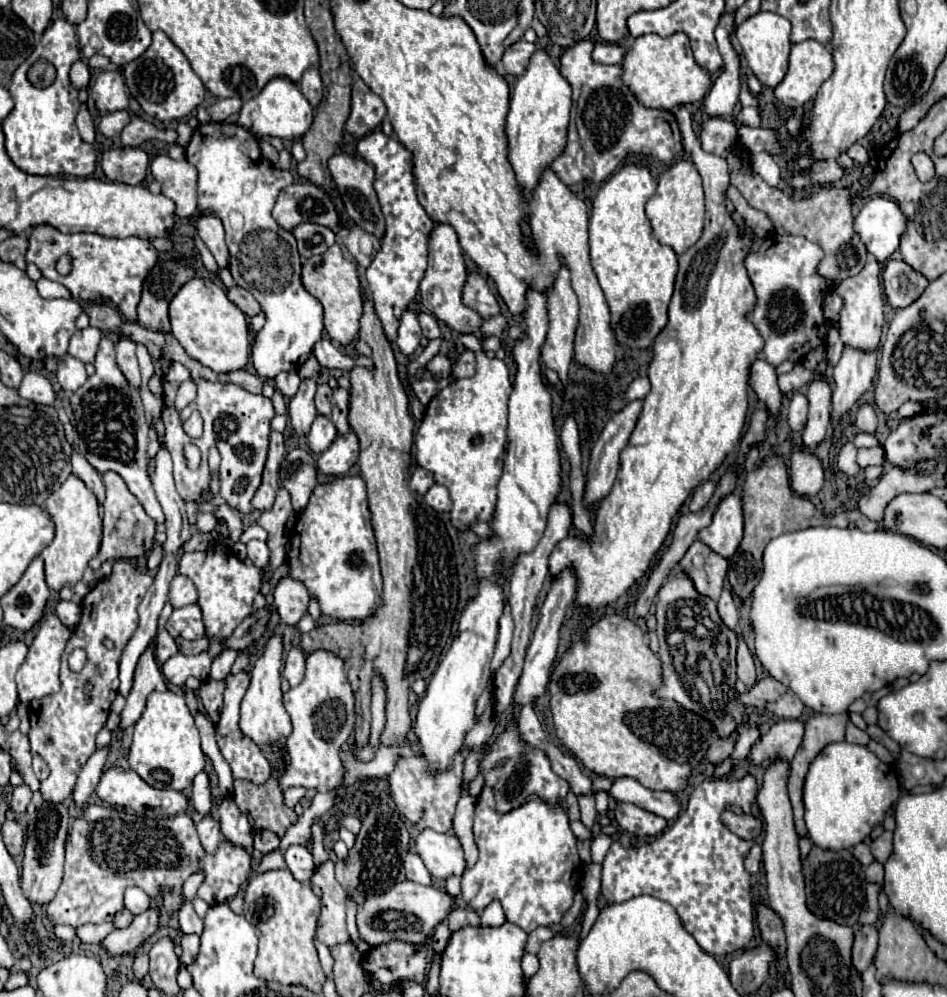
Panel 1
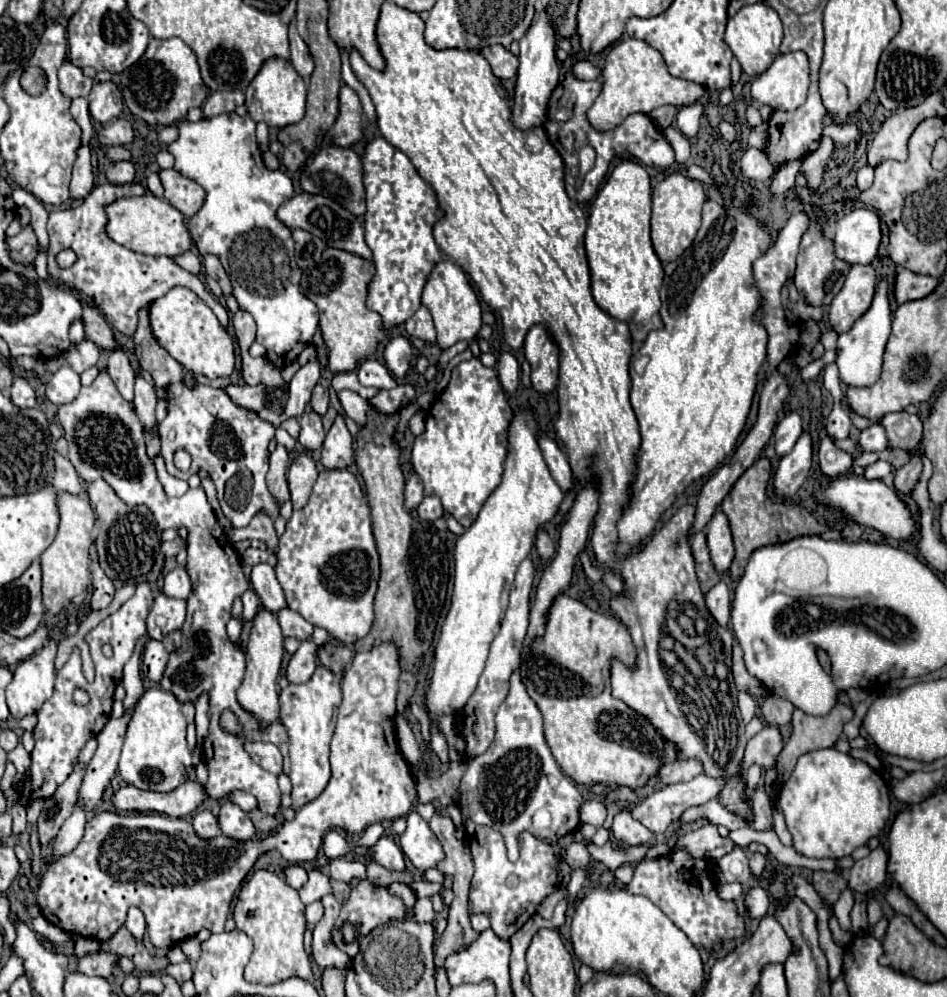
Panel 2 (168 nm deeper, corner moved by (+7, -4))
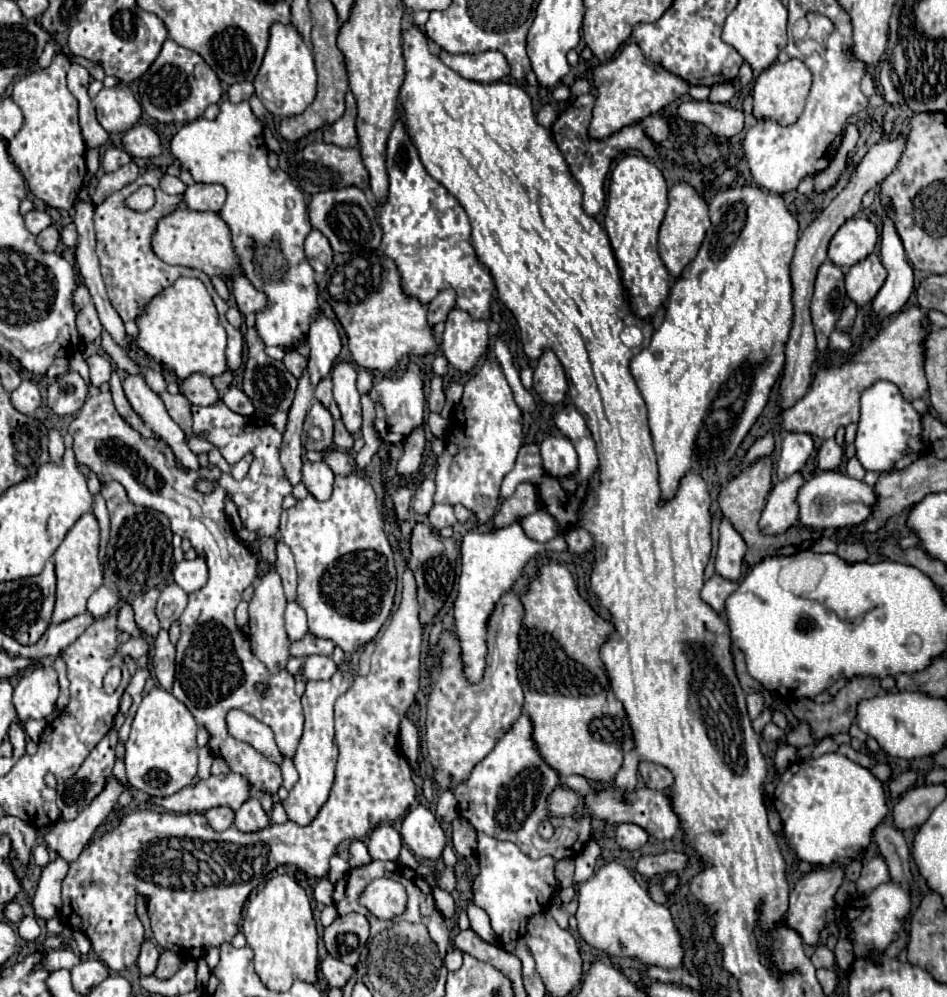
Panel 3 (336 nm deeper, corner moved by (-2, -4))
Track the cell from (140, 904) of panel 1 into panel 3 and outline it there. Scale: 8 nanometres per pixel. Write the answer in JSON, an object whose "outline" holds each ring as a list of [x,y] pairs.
{"outline":[[[144,942],[142,950],[140,950],[140,956],[138,956],[140,974],[144,974],[144,976],[154,974],[156,964],[158,964],[158,956],[160,956],[160,952],[156,950],[156,946],[152,942]]]}

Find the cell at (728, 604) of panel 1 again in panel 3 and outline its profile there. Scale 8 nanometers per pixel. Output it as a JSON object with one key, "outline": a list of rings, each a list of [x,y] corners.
{"outline":[[[714,574],[710,580],[704,582],[702,588],[702,600],[710,604],[718,614],[724,614],[724,602],[726,598],[736,590],[736,582],[730,582],[718,574]]]}

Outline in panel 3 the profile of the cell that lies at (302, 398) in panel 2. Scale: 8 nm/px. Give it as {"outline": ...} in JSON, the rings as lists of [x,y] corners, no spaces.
{"outline":[[[318,312],[318,316],[312,320],[308,330],[308,344],[310,344],[310,360],[308,370],[312,384],[318,384],[324,376],[330,374],[338,354],[340,354],[340,336],[330,318],[324,316],[324,312]]]}

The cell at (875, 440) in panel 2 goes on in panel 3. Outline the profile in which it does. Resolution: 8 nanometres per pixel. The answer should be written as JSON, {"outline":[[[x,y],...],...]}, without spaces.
{"outline":[[[878,380],[862,392],[860,420],[854,446],[856,446],[856,458],[860,460],[864,470],[878,474],[904,470],[926,452],[926,442],[922,440],[922,416],[902,396],[896,384],[888,380]]]}

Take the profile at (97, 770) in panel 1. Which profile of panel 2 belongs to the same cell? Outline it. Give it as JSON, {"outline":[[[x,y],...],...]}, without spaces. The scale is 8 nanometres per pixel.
{"outline":[[[77,802],[71,816],[65,820],[65,824],[61,826],[61,830],[53,842],[55,858],[71,852],[79,844],[79,840],[83,838],[85,822],[87,822],[87,812],[83,810],[83,802]]]}

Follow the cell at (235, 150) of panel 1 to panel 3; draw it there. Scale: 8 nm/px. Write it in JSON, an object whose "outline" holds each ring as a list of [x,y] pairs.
{"outline":[[[222,100],[220,114],[216,120],[198,118],[184,124],[172,138],[172,154],[182,162],[182,168],[190,170],[196,182],[222,184],[228,190],[228,198],[220,210],[222,220],[230,226],[232,242],[236,254],[242,262],[242,274],[262,292],[268,294],[268,308],[256,314],[256,330],[266,346],[296,346],[306,338],[312,318],[318,314],[316,300],[316,280],[314,270],[304,254],[304,240],[310,234],[312,226],[306,214],[306,202],[302,190],[290,180],[282,170],[272,170],[268,166],[268,150],[262,138],[262,122],[250,110],[248,102],[230,102]]]}

